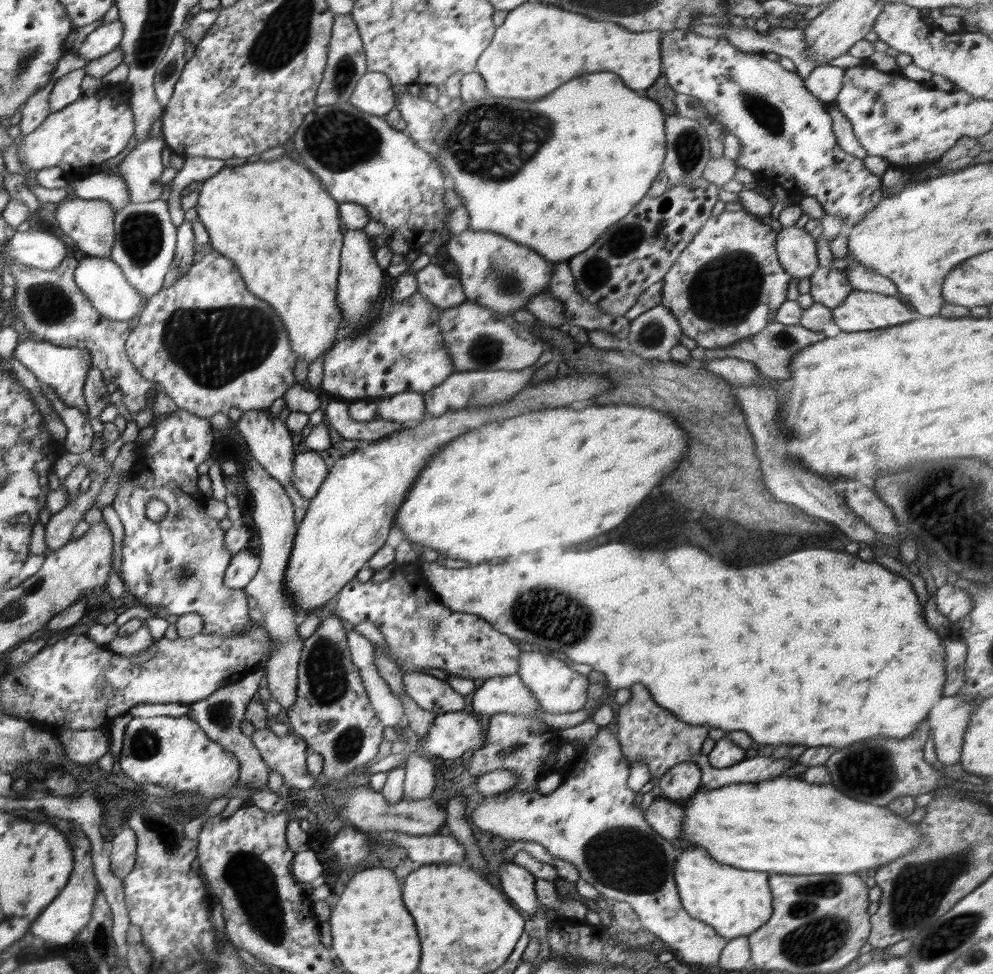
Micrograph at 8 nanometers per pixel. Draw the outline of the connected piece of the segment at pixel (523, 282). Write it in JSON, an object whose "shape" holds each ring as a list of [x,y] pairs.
{"shape":[[[466,230],[449,238],[446,246],[448,255],[459,266],[459,280],[466,299],[505,316],[522,310],[528,299],[547,293],[556,264],[532,252],[528,246],[512,242],[492,231]]]}

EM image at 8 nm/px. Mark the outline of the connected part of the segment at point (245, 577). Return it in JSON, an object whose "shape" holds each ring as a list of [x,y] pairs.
{"shape":[[[243,549],[230,560],[223,585],[244,588],[258,573],[261,559],[251,549]]]}

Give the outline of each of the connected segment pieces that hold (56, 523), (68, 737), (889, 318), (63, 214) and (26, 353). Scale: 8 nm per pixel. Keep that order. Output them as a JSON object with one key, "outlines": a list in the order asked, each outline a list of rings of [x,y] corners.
{"outlines":[[[[94,478],[86,493],[80,493],[76,500],[68,503],[61,511],[45,518],[45,543],[50,552],[62,548],[74,538],[74,527],[84,519],[86,511],[93,506],[104,482],[102,478]]],[[[103,729],[63,730],[56,735],[65,752],[65,758],[89,764],[97,761],[110,747],[110,738]]],[[[853,290],[842,305],[830,310],[832,320],[842,332],[886,329],[916,317],[895,296]]],[[[81,198],[64,199],[59,202],[56,209],[56,220],[58,220],[58,228],[66,233],[74,244],[78,246],[82,252],[95,257],[109,258],[112,246],[115,241],[115,228],[113,220],[115,210],[110,206],[108,201],[101,200],[84,200]]],[[[31,338],[18,341],[13,354],[30,373],[36,376],[40,383],[51,385],[66,405],[79,408],[85,415],[88,413],[83,386],[90,372],[90,366],[92,366],[90,350]]]]}

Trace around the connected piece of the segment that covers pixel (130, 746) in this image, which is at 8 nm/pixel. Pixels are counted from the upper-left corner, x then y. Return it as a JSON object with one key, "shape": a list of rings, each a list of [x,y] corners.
{"shape":[[[189,714],[133,718],[125,729],[119,762],[133,785],[154,784],[166,791],[186,791],[211,800],[233,794],[239,783],[235,754],[208,738]]]}

